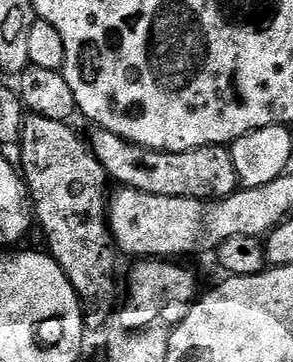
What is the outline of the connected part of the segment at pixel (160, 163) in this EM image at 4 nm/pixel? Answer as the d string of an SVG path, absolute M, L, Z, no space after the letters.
M102 129L89 135L91 152L116 184L132 187L161 197L189 197L190 199L224 199L239 187L237 169L226 146L198 147L192 151L154 151Z

